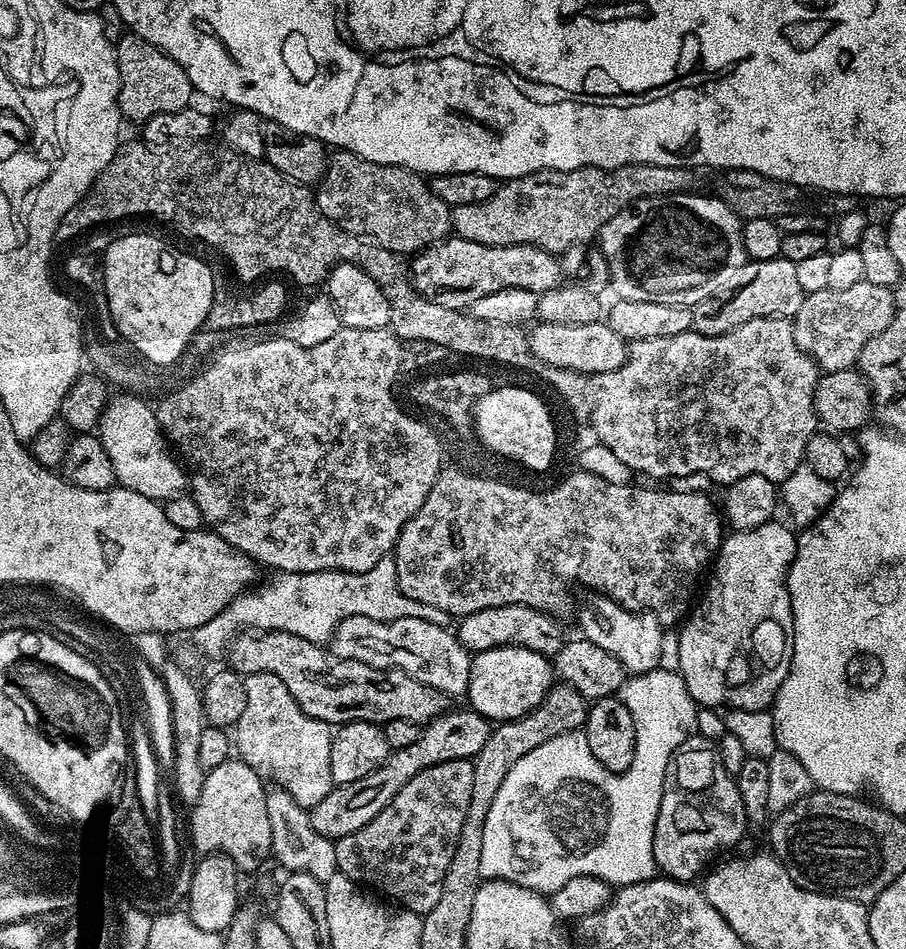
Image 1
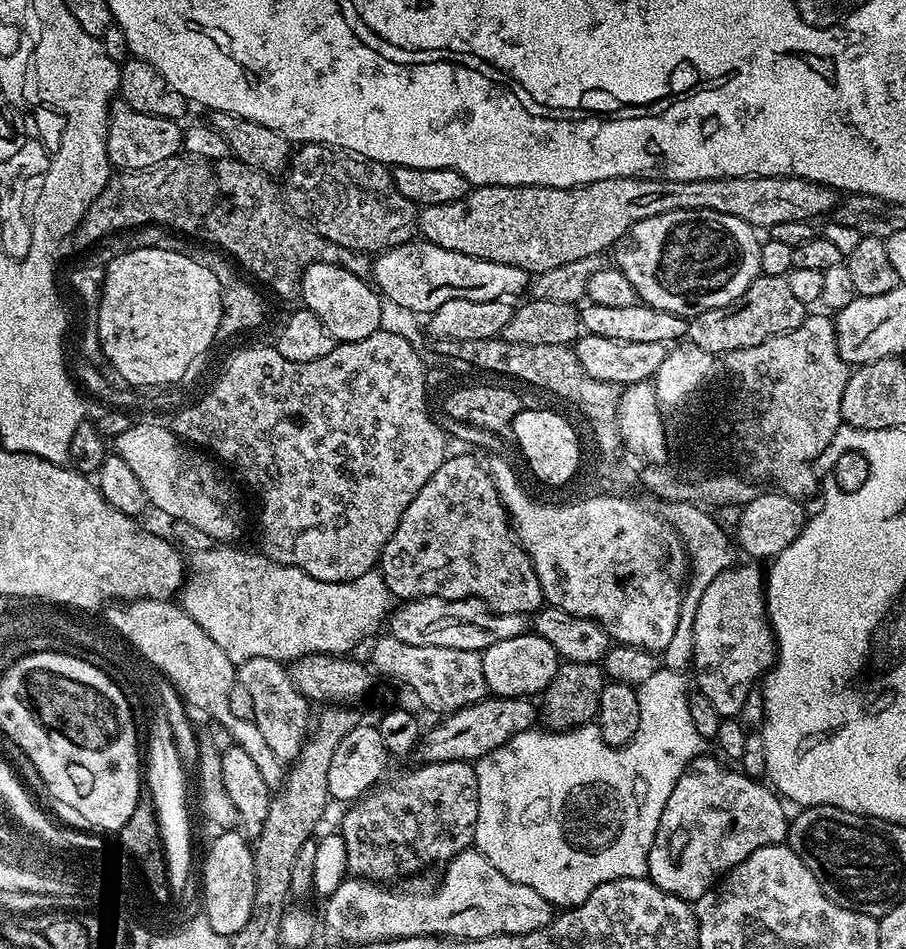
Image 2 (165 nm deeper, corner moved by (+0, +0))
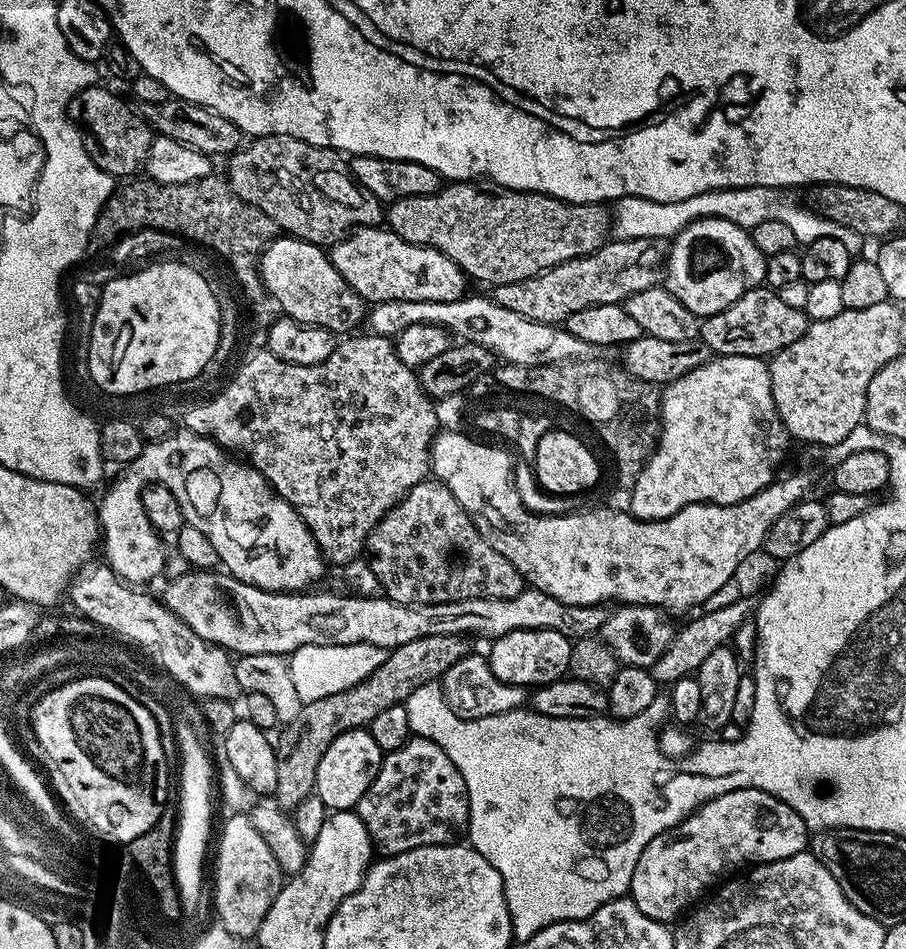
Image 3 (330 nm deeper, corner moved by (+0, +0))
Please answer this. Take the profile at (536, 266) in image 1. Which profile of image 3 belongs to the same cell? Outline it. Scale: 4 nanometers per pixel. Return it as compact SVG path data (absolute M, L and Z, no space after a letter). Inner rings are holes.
M387 226L357 228L346 239L331 245L330 255L340 258L336 268L342 268L342 278L365 302L372 304L391 300L454 302L469 291L469 277L446 254L406 242Z

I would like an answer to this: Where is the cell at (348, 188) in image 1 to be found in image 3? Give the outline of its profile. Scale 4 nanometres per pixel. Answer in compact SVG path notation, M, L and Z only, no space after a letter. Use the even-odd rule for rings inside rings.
M258 136L251 143L227 157L226 179L238 199L262 210L262 214L269 216L277 229L287 235L311 244L331 246L346 239L357 228L375 228L385 219L385 205L352 179L345 157L334 149L319 148L289 136Z

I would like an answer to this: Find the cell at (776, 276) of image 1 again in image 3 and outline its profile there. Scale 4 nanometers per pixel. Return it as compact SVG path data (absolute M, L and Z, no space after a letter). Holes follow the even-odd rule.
M767 286L750 288L726 310L700 320L699 339L717 356L771 358L806 334L810 321L802 308L782 302L779 291Z

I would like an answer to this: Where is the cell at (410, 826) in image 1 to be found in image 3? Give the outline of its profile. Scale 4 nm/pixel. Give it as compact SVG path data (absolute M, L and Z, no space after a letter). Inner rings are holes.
M409 738L401 748L385 755L374 782L370 782L370 790L362 794L354 811L362 818L373 845L379 851L381 848L384 851L381 853L389 857L422 846L457 843L467 833L470 806L468 805L466 782L458 766L450 762L446 750L442 750L442 746L438 746L432 740Z

